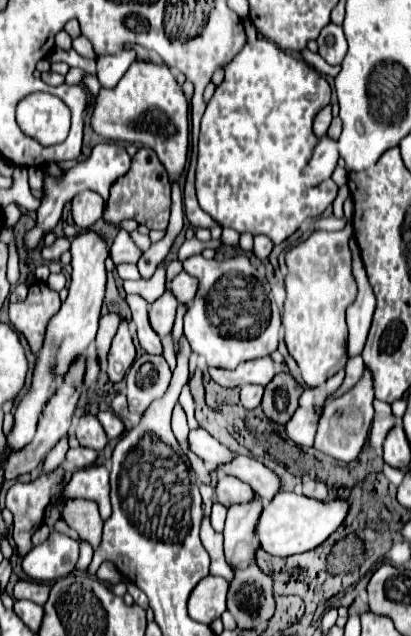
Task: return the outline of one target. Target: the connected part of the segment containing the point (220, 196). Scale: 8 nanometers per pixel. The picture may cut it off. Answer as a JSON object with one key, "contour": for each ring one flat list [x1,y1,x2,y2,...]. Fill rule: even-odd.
{"contour":[[249,19,243,20,243,26,247,35,246,46,226,66,224,80,216,86,202,116,196,196,200,208,210,214,218,226,234,228,240,234,250,232,252,236,266,234,274,244,280,244,292,236,306,218,318,218,336,198,338,186,332,180,324,180,318,186,308,186,304,182,304,168,318,144,318,136,312,132,312,122,314,116,330,104,332,90,316,68,304,60,288,56,272,42,257,38,258,32]]}

